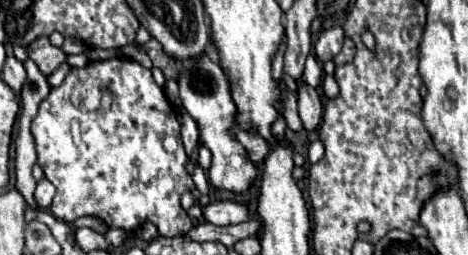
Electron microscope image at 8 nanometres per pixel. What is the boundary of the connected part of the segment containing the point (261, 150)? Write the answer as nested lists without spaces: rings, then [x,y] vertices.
[[[235,131],[237,139],[248,150],[249,159],[259,165],[261,159],[267,155],[267,141],[263,141],[261,137],[253,137],[251,133],[243,133],[243,131]]]

